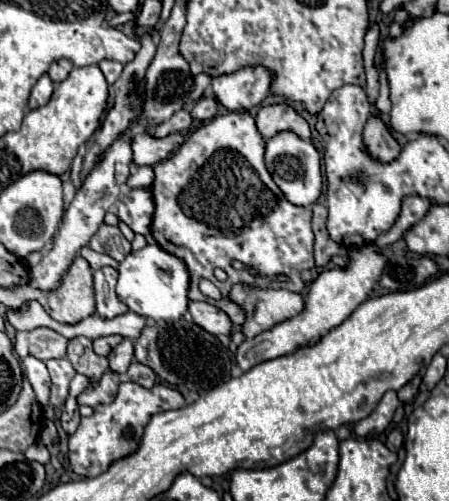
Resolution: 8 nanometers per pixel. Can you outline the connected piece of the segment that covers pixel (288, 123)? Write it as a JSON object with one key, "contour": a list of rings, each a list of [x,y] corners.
{"contour":[[[275,103],[261,107],[257,113],[257,129],[259,133],[269,139],[279,131],[293,131],[301,139],[309,141],[311,139],[311,129],[309,123],[287,103]]]}

